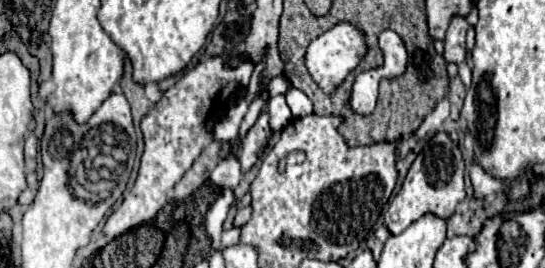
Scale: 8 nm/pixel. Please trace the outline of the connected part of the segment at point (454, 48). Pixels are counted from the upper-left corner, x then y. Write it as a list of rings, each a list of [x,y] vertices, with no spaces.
[[[453,17],[451,19],[451,25],[447,29],[447,37],[443,41],[445,43],[443,57],[445,57],[447,63],[457,63],[459,65],[461,61],[465,61],[465,55],[467,55],[465,33],[467,33],[467,29],[469,29],[469,25],[463,17]]]

